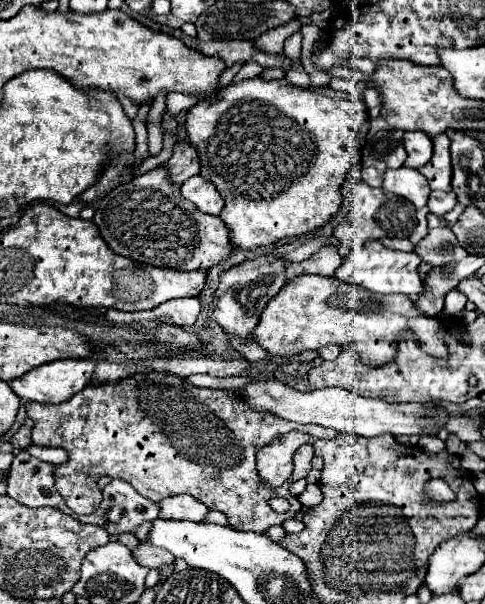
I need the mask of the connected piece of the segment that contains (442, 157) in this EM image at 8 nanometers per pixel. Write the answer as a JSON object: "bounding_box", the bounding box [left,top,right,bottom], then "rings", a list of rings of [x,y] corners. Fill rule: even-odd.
{"bounding_box":[418,135,452,191],"rings":[[[434,135],[434,155],[432,159],[418,169],[426,179],[430,189],[440,189],[440,191],[450,191],[450,179],[452,179],[452,167],[450,167],[450,139],[442,135]]]}

